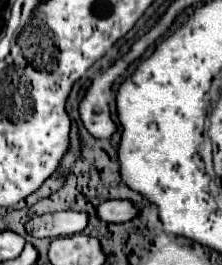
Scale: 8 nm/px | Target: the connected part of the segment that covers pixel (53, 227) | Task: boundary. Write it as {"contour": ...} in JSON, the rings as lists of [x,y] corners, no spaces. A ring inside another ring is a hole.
{"contour":[[[55,212],[55,214],[43,214],[35,216],[27,224],[27,232],[35,238],[57,238],[57,236],[69,236],[83,232],[89,224],[89,214],[87,212]]]}

